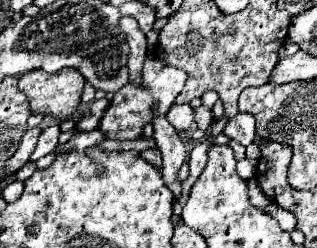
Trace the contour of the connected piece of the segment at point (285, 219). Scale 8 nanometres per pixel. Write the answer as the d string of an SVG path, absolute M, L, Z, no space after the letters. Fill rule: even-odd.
M270 203L270 205L264 209L264 213L272 215L272 217L280 223L280 227L282 227L284 231L292 231L292 229L296 227L296 219L294 219L294 215L292 215L292 213L288 213L286 209L278 207L276 203Z

